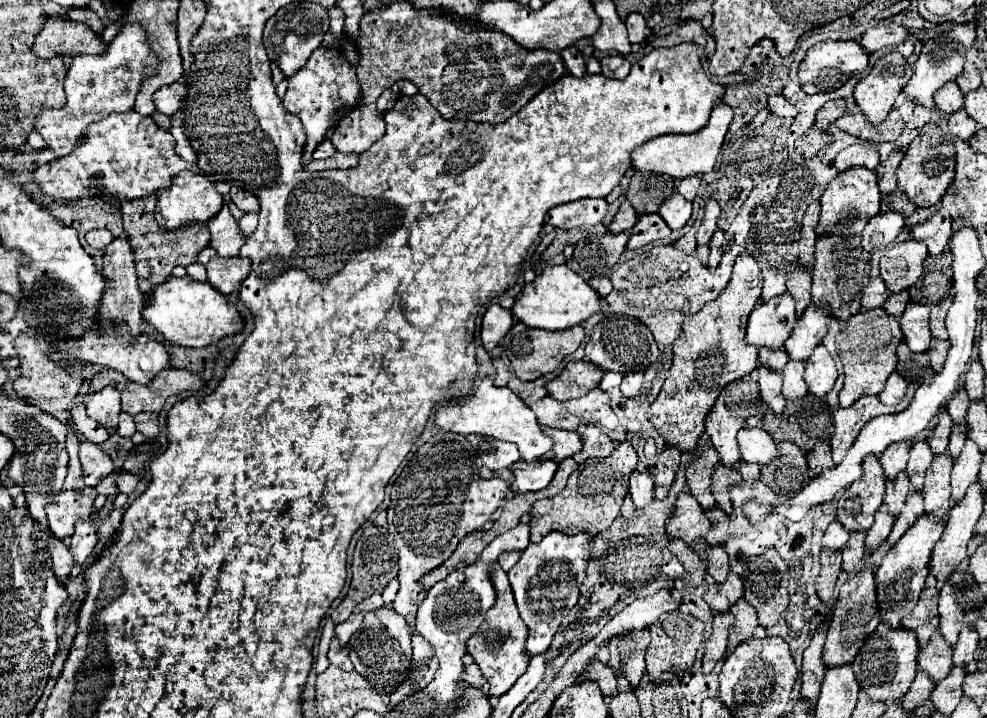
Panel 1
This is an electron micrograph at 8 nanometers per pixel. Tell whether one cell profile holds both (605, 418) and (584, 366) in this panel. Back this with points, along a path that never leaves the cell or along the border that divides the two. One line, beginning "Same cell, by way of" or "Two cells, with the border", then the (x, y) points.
Two cells, with the border (549, 395), (551, 397), (554, 397), (557, 401), (570, 401), (571, 399), (583, 397), (583, 395), (586, 395), (591, 389), (600, 386)

